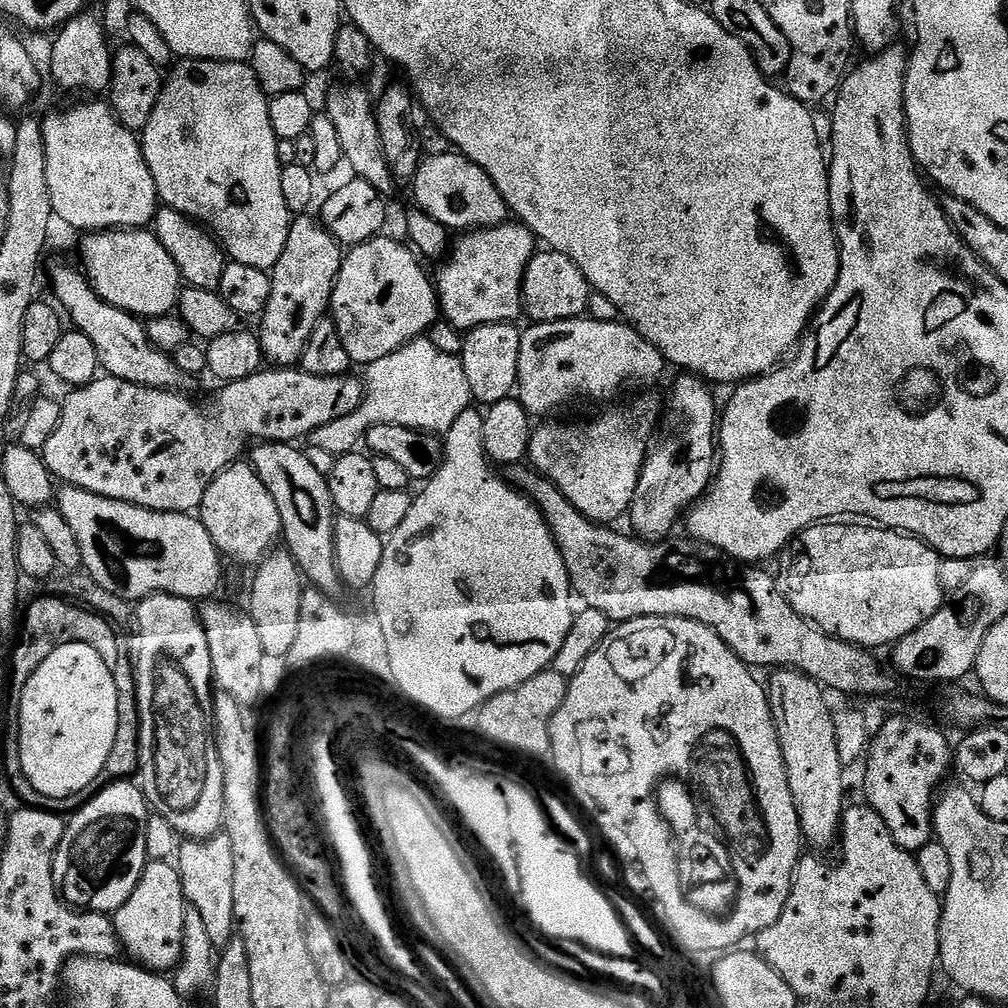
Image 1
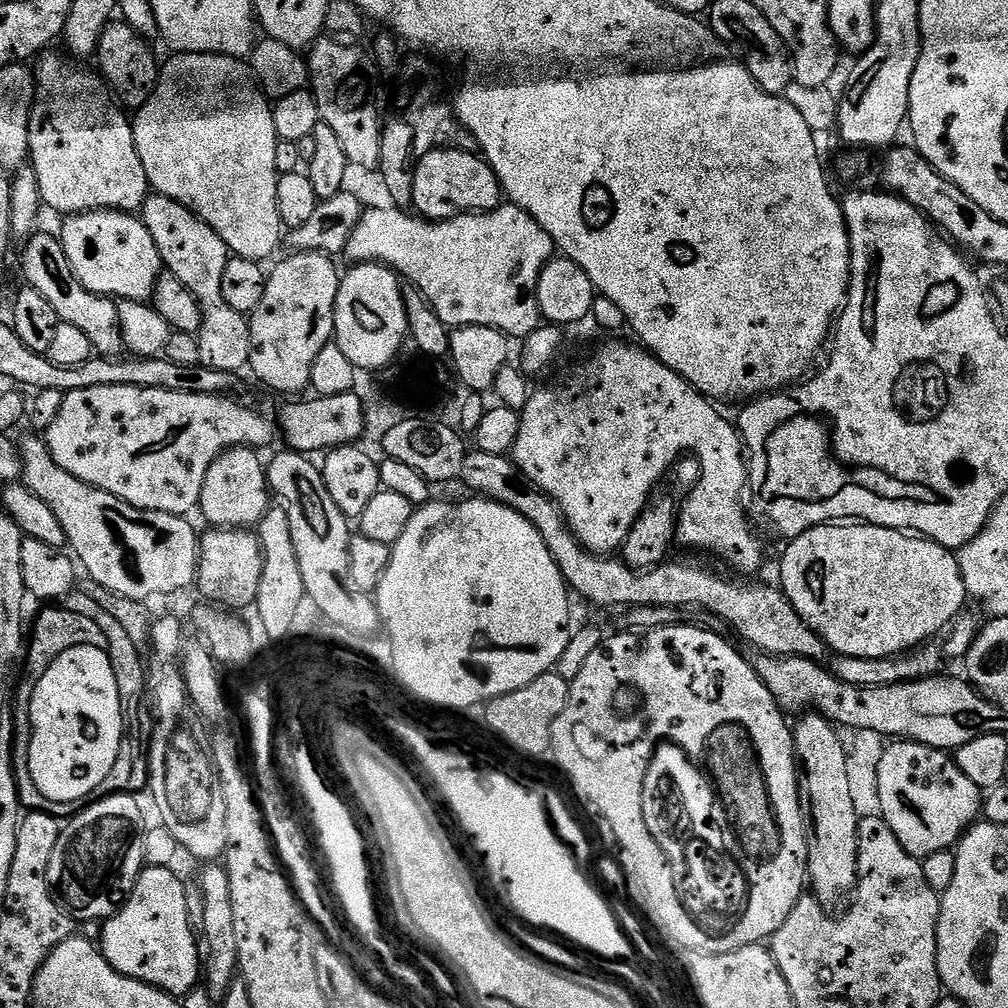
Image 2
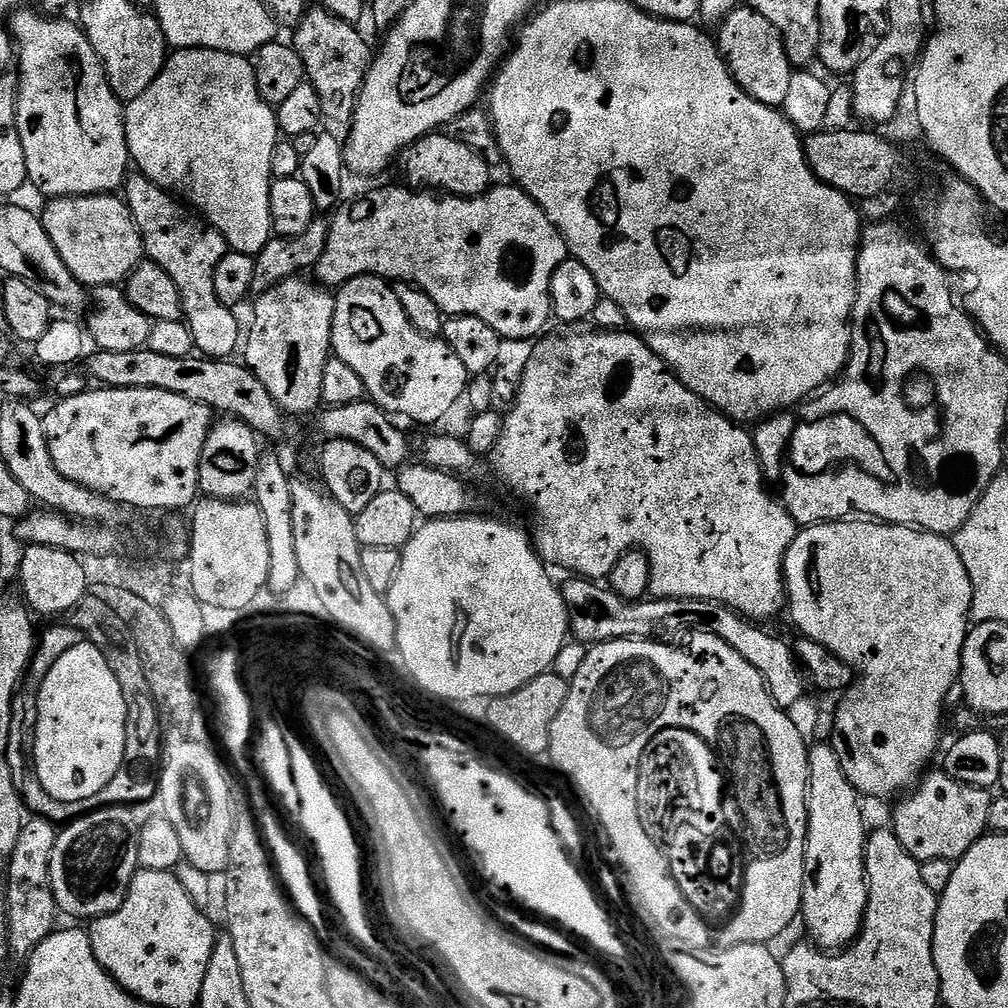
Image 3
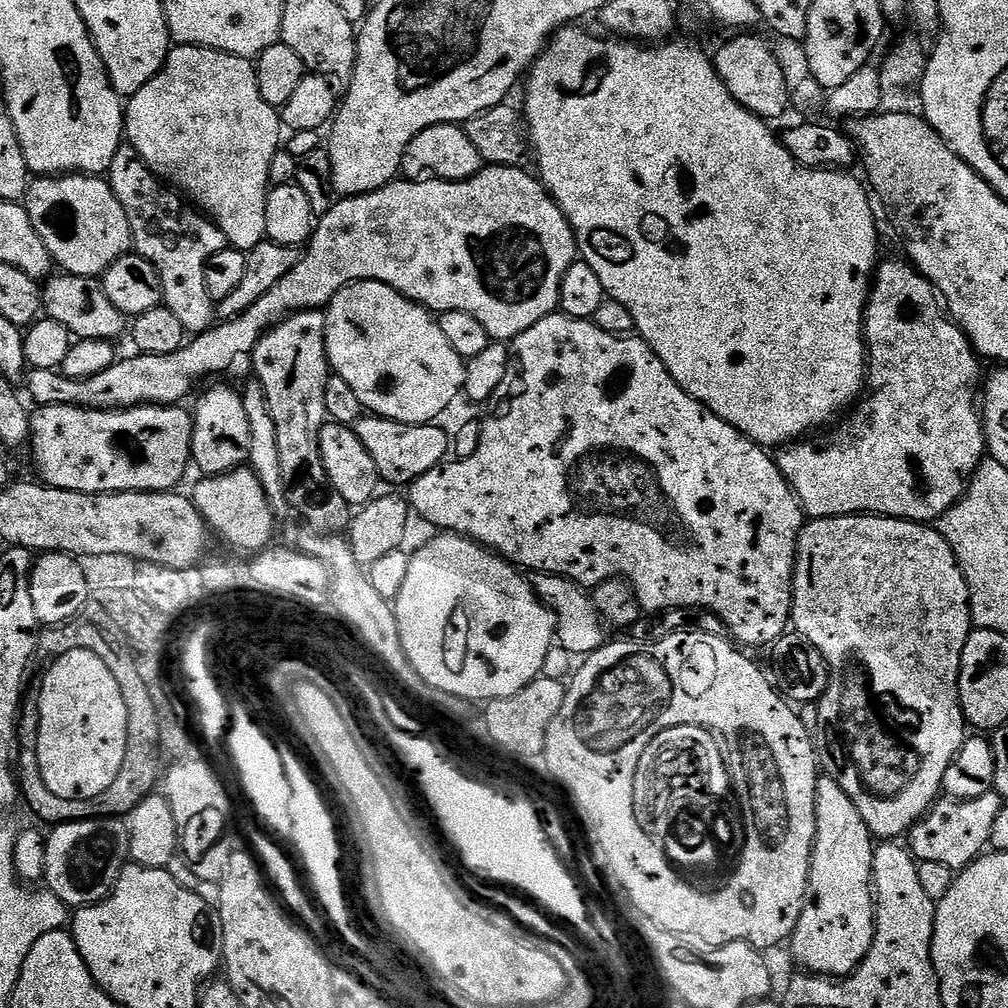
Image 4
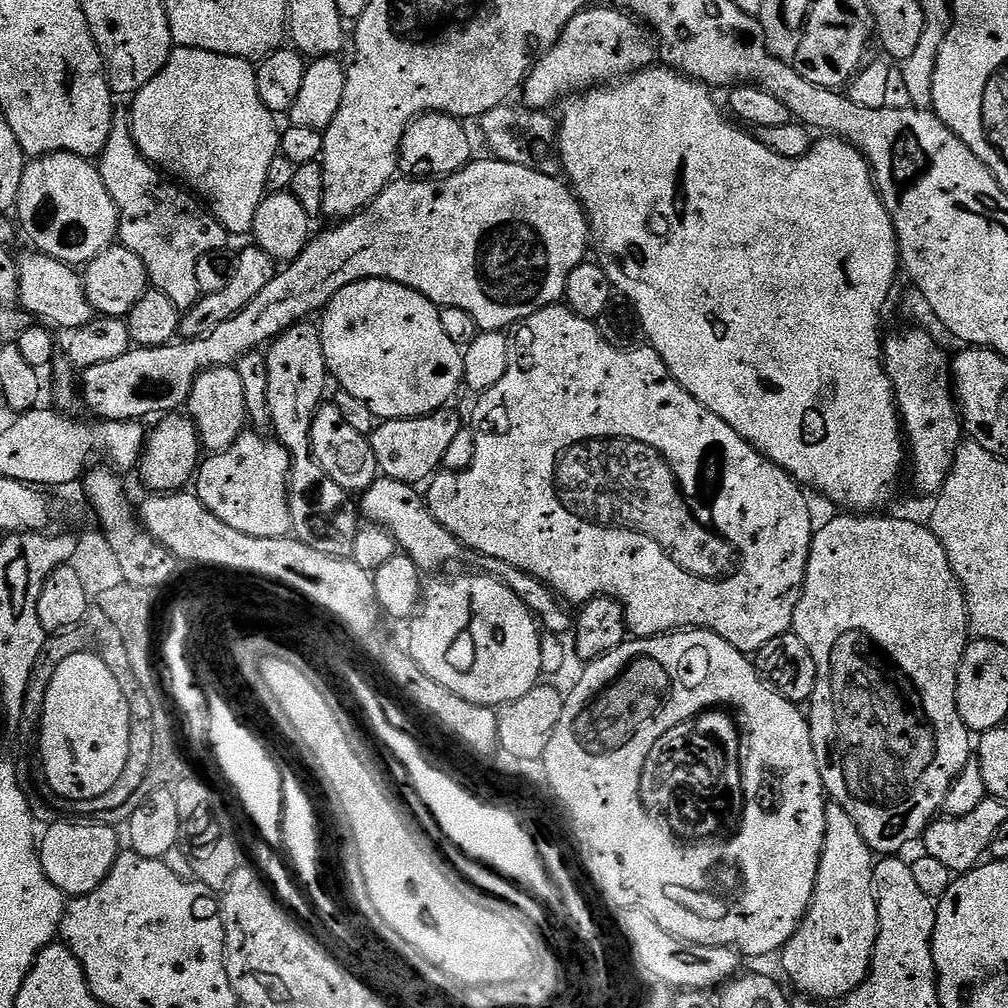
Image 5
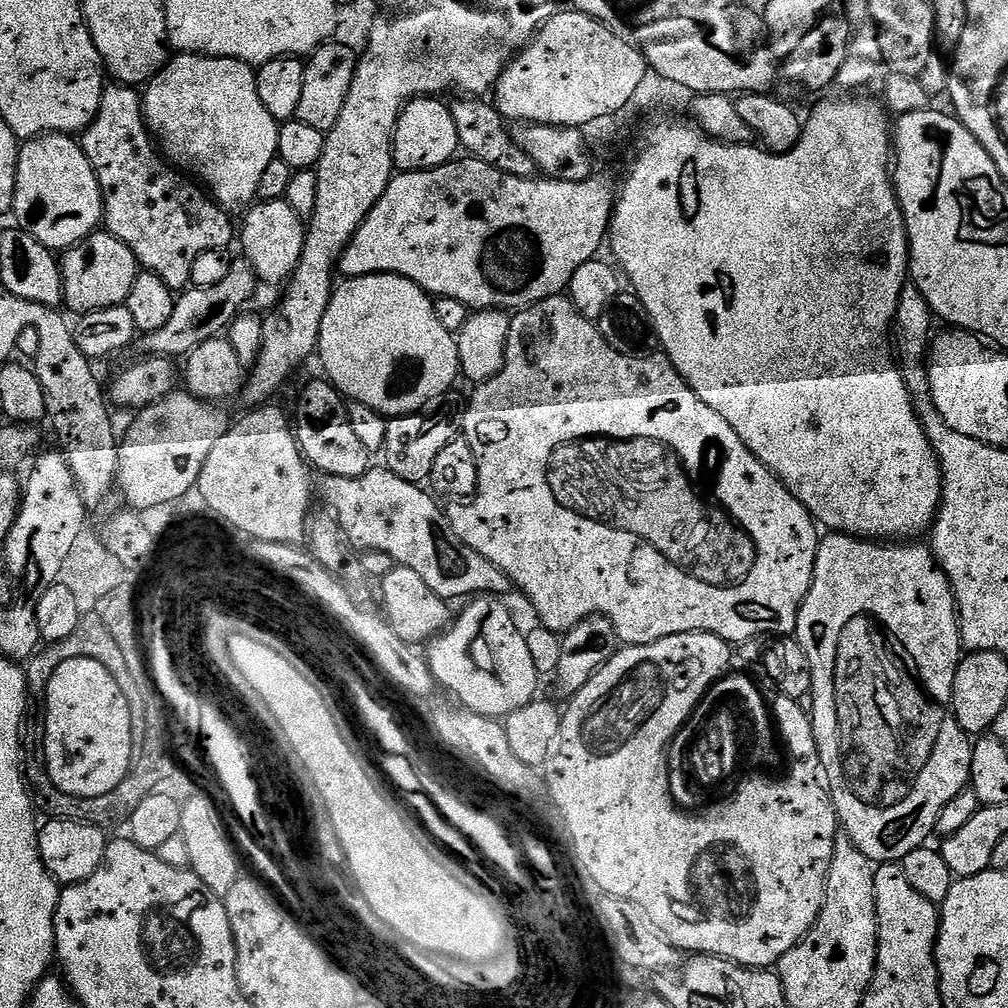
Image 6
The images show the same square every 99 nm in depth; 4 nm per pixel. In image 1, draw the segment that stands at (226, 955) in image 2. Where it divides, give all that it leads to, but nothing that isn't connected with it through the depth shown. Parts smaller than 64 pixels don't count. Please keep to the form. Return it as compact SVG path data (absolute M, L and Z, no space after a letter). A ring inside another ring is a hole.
M217 834L210 840L185 839L178 853L178 871L188 908L198 910L206 925L207 935L216 950L223 950L237 935L234 914L234 850L226 834Z

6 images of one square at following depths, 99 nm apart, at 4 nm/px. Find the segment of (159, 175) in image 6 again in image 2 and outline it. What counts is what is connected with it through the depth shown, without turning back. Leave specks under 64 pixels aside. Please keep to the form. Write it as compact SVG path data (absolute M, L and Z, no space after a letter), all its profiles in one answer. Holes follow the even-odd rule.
M149 194L138 215L146 230L150 230L154 246L158 246L161 265L174 274L174 278L178 278L178 282L182 282L198 302L204 319L196 336L199 364L210 370L233 374L239 373L239 368L247 369L250 358L249 317L229 306L222 294L222 273L230 259L226 242L222 242L222 238L218 238L202 218L195 216L192 209L174 202L174 198Z

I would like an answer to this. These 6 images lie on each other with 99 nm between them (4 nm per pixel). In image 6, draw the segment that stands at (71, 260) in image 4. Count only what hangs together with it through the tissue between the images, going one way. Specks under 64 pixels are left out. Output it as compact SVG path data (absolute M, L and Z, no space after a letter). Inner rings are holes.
M49 134L25 140L19 145L16 193L12 203L15 223L23 232L29 232L38 242L42 242L42 246L51 248L56 254L63 253L88 239L101 227L104 219L104 199L98 186L96 172L90 166L83 147L72 140L75 139L68 134Z

